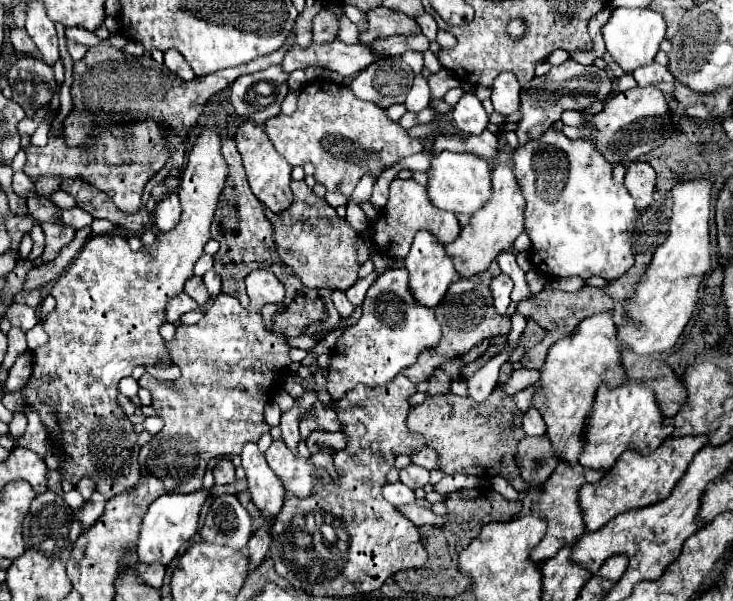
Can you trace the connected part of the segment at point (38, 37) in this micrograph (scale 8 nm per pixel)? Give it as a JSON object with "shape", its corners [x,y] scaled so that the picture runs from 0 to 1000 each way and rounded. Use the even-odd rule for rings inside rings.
{"shape":[[[41,7],[38,13],[38,33],[35,33],[35,50],[41,63],[46,67],[49,80],[57,90],[57,100],[65,106],[74,106],[79,93],[79,63],[74,50],[74,37],[63,27],[63,17],[57,7]]]}

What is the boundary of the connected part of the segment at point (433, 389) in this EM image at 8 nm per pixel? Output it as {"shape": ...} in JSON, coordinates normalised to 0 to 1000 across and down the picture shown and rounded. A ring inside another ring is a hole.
{"shape":[[[592,619],[592,626],[587,629],[587,649],[584,649],[584,656],[592,659],[598,652],[611,652],[611,646],[614,646],[611,626],[606,619]]]}

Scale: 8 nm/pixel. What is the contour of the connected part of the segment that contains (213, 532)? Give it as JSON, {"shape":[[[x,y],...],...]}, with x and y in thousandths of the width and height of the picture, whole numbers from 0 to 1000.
{"shape":[[[297,825],[286,842],[273,892],[278,902],[330,915],[344,892],[344,865],[322,825]]]}

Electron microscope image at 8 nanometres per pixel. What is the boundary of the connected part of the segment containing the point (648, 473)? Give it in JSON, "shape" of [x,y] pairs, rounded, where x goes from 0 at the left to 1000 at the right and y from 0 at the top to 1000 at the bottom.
{"shape":[[[933,725],[933,729],[906,732],[906,739],[887,759],[870,759],[870,752],[851,752],[843,762],[840,775],[832,779],[813,805],[797,805],[789,815],[789,839],[797,859],[799,882],[802,885],[819,882],[838,859],[854,849],[879,845],[914,825],[925,799],[933,792],[939,772],[944,769],[947,755],[958,742],[963,742],[963,725]]]}

